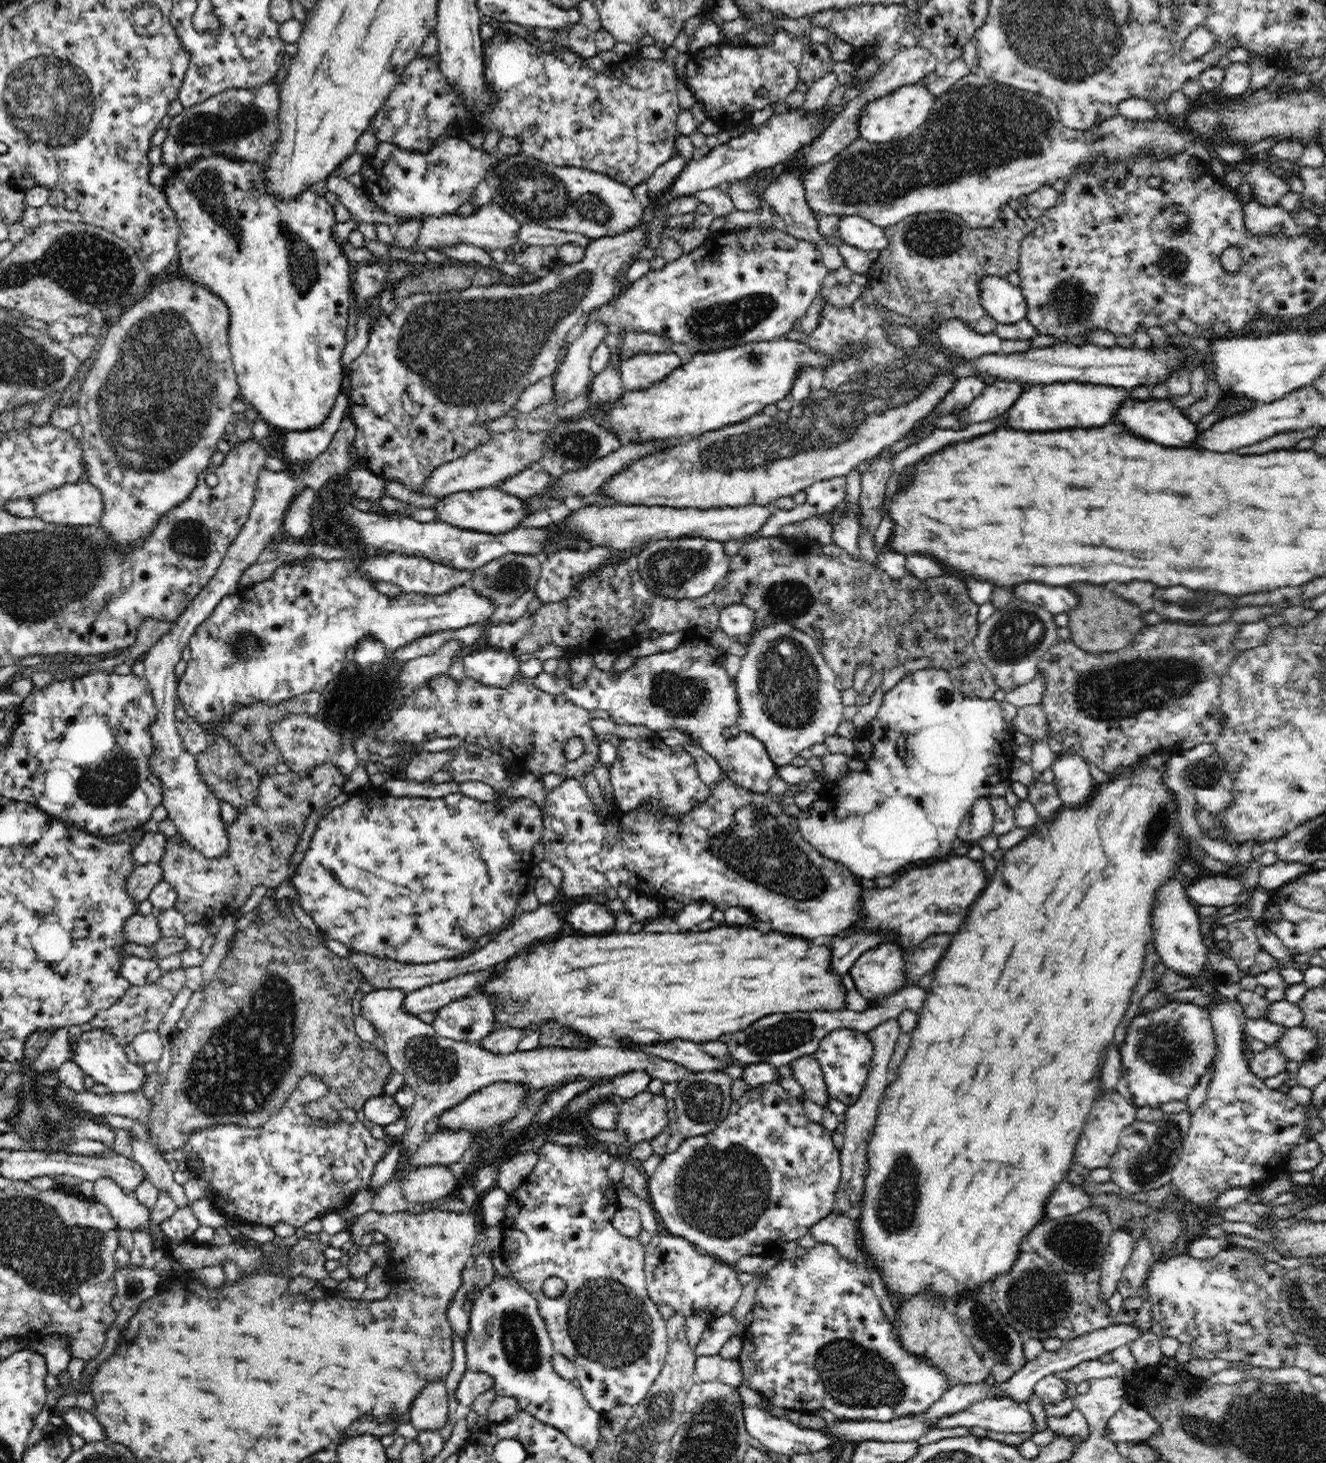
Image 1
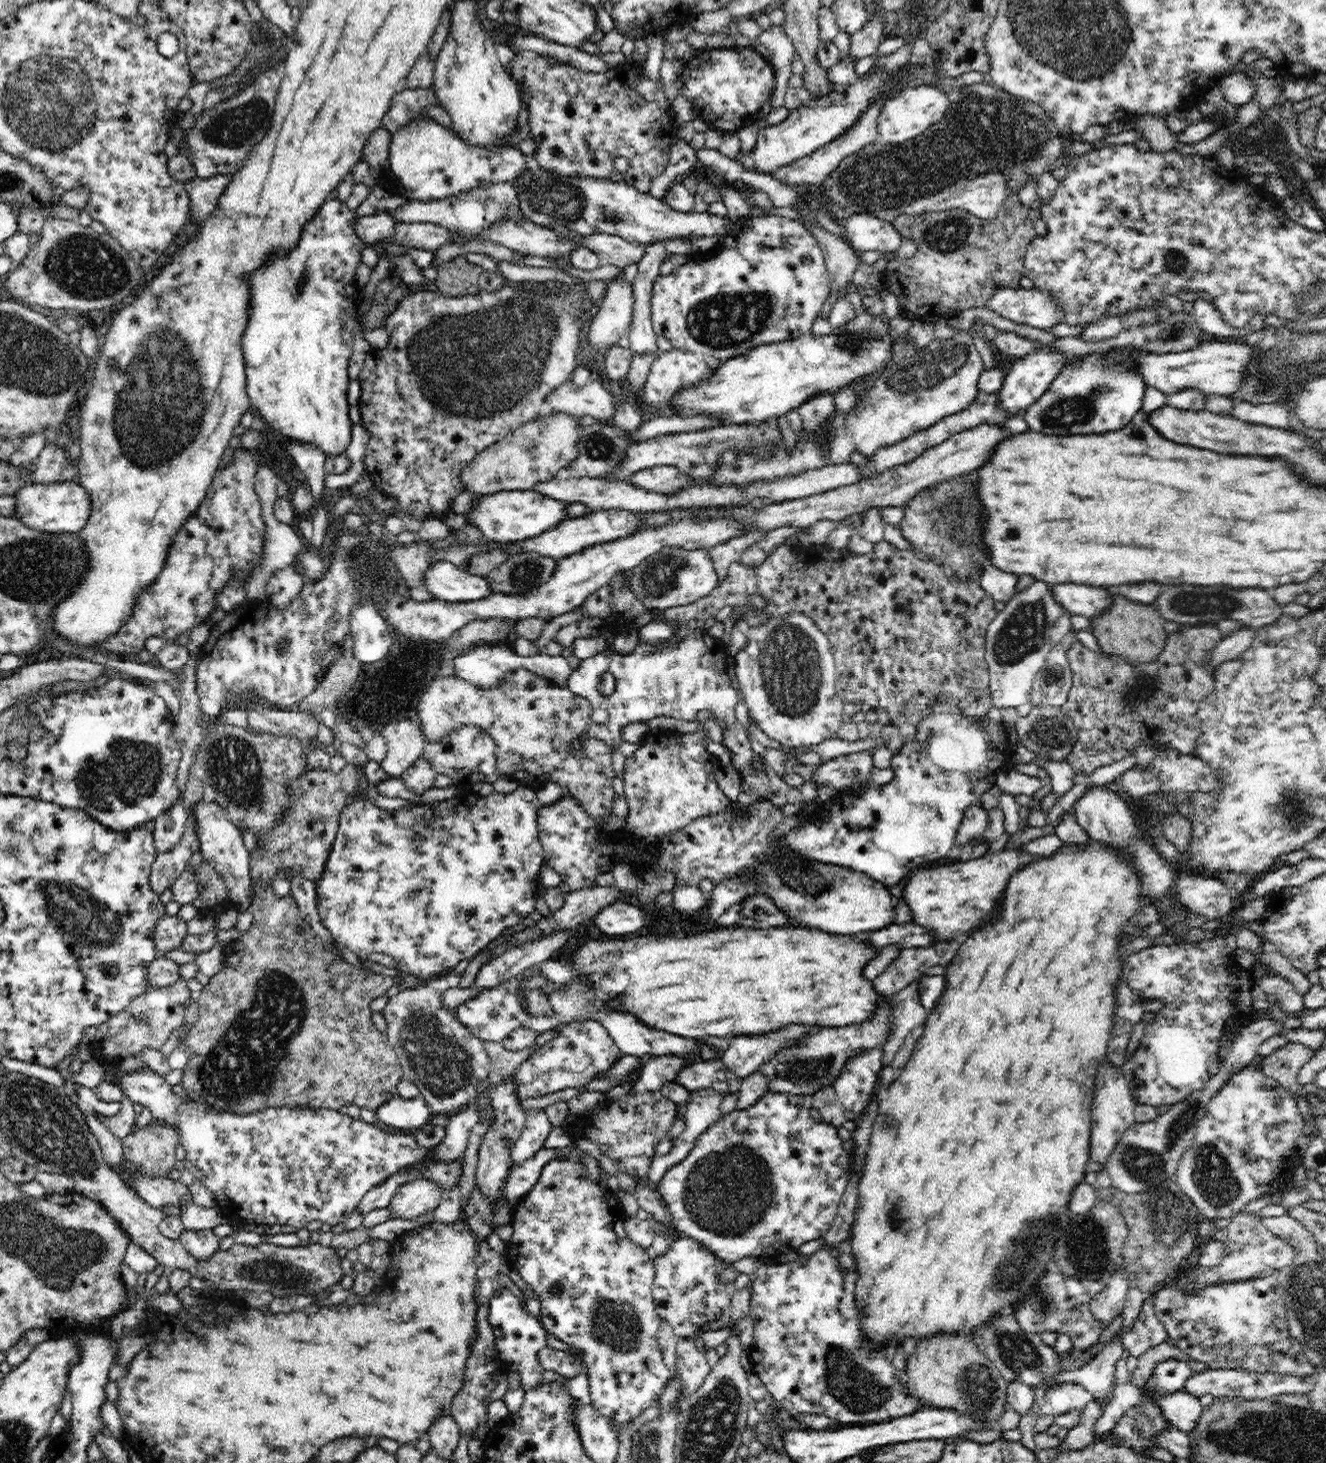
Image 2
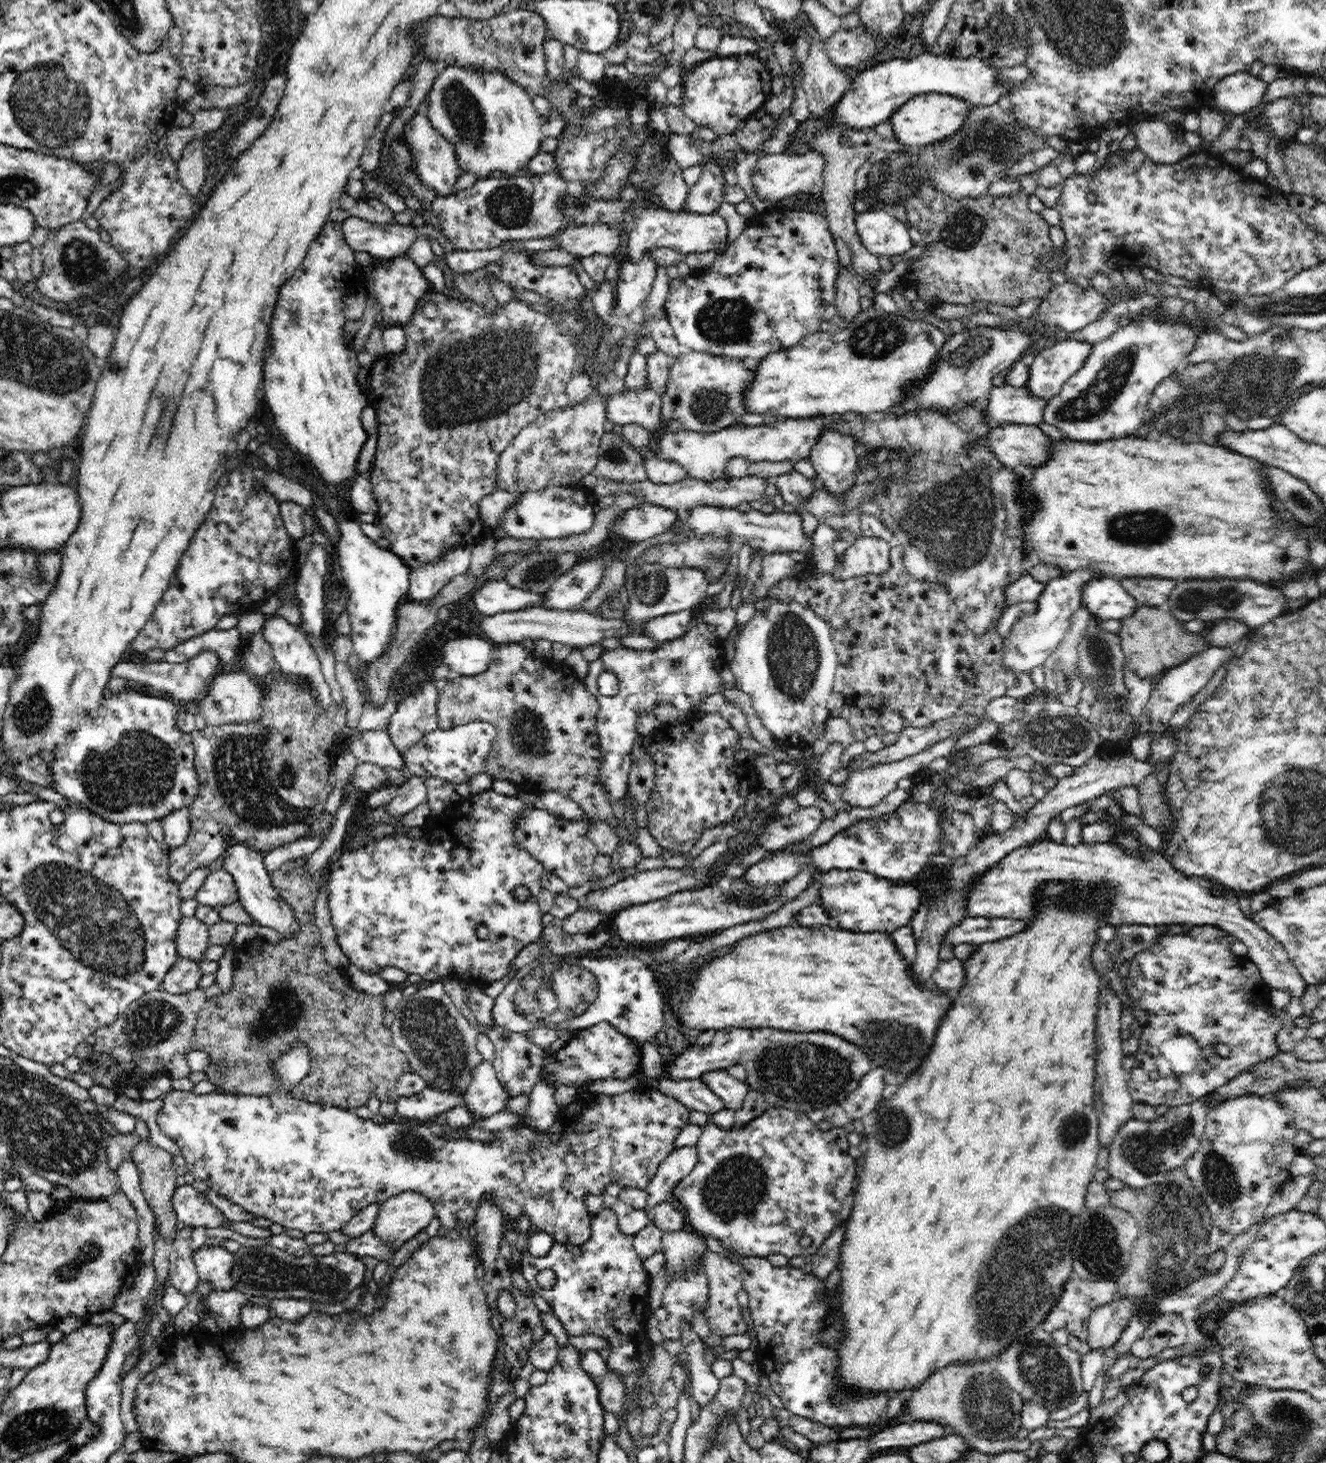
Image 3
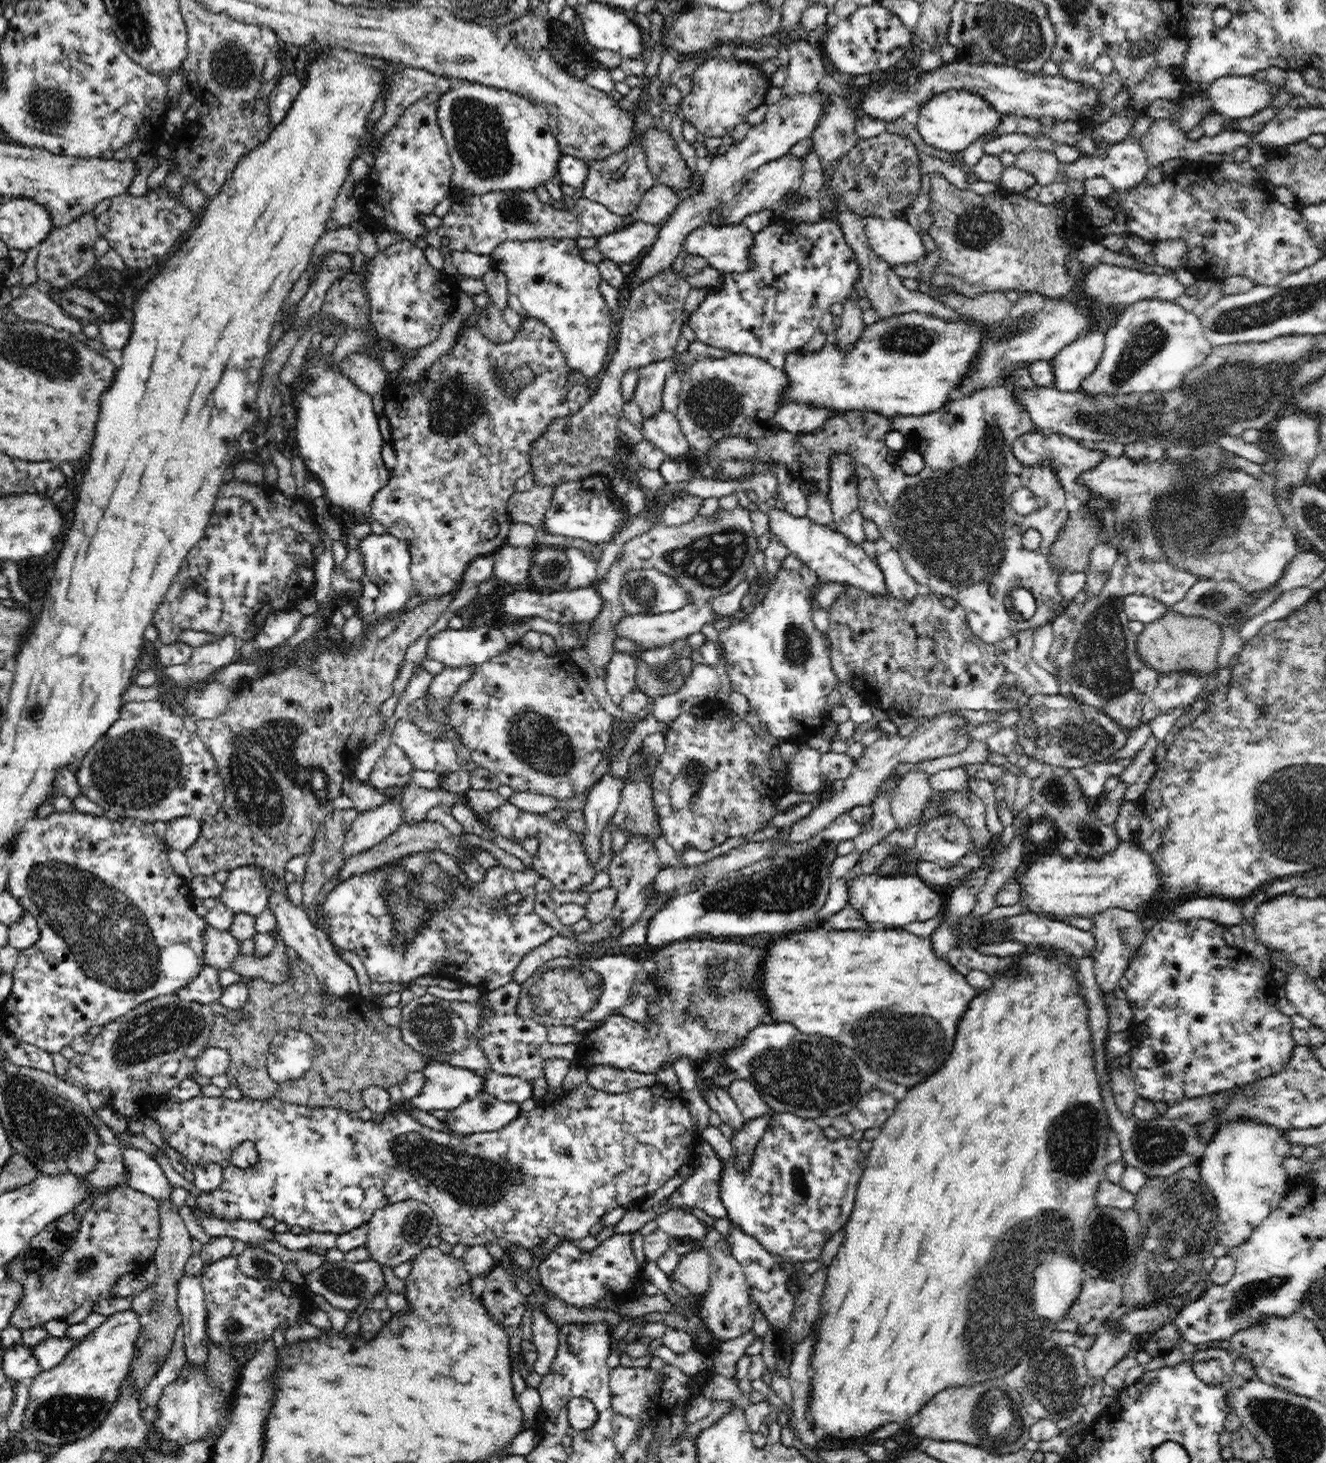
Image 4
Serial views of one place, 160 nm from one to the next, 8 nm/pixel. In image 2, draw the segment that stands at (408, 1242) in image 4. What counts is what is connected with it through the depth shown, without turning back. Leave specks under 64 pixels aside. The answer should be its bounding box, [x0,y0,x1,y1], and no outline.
[388,1179,445,1218]

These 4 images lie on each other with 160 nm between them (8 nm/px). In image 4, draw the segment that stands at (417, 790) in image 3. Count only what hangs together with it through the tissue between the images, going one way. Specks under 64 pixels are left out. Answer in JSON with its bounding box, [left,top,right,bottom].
[342,797,402,859]

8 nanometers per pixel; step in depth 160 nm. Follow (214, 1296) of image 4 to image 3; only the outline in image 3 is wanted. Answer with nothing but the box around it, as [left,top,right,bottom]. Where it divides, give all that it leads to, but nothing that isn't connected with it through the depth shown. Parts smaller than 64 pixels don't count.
[192,1245,235,1291]

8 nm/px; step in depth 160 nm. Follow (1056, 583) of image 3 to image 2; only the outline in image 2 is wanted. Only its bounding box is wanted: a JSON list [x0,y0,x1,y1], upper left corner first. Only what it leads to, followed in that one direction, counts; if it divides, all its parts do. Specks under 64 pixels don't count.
[984,581,1072,710]

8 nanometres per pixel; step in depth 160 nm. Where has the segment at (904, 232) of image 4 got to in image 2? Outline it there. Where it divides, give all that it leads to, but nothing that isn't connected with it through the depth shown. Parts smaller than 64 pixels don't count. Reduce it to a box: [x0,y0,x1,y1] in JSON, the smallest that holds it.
[845,213,902,253]

